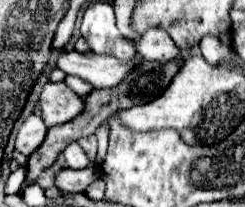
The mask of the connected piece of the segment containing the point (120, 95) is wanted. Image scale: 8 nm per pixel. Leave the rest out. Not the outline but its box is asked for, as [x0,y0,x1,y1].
[22,59,180,187]

